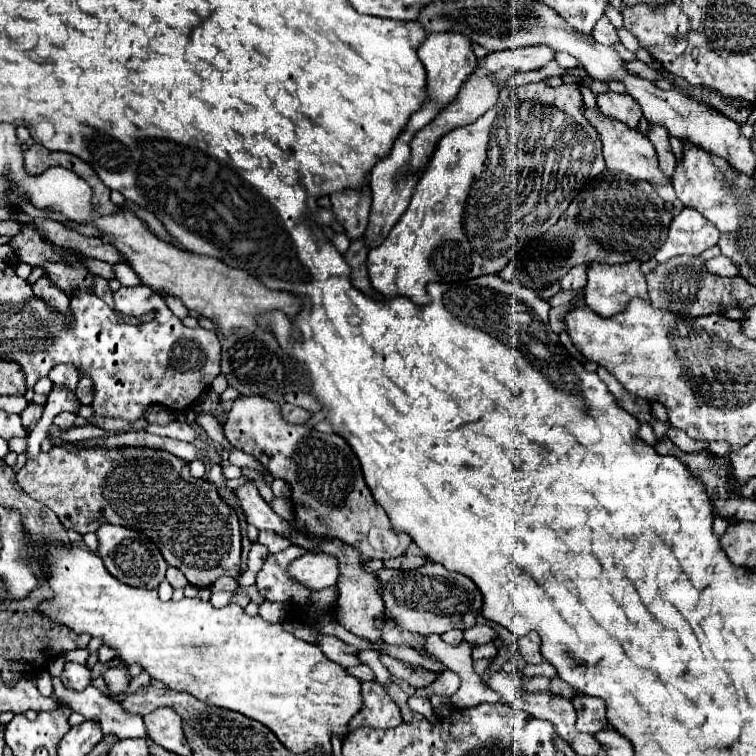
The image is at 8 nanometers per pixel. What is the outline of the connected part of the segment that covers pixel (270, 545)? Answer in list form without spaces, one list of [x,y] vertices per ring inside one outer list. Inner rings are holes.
[[[260,531],[258,542],[265,545],[270,553],[278,553],[291,545],[289,539],[272,531]]]

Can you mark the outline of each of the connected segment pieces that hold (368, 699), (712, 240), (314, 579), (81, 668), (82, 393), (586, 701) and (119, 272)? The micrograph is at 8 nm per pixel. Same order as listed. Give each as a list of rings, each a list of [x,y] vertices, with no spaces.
[[[363,683],[363,709],[351,719],[349,729],[393,729],[401,723],[401,711],[379,683]]]
[[[691,207],[684,209],[672,219],[667,241],[657,249],[655,259],[665,263],[675,255],[701,255],[709,247],[717,245],[719,231],[701,213]]]
[[[307,553],[289,565],[289,577],[309,589],[327,589],[337,583],[339,559],[327,553]]]
[[[67,663],[65,671],[61,675],[63,685],[67,685],[67,689],[75,689],[75,691],[83,691],[87,685],[91,685],[91,673],[85,665],[79,663]]]
[[[85,373],[79,375],[79,383],[77,383],[77,389],[75,389],[75,395],[83,405],[91,405],[91,401],[93,401],[93,381],[89,379],[89,375],[85,375]]]
[[[575,693],[571,697],[571,703],[577,711],[577,729],[585,733],[597,733],[601,731],[601,719],[605,719],[605,703],[601,699]]]
[[[126,263],[113,265],[115,278],[126,287],[141,285],[141,281],[134,270]]]

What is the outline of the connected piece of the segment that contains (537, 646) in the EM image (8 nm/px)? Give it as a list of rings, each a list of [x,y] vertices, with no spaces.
[[[521,637],[517,645],[519,645],[519,653],[523,655],[523,659],[525,659],[527,663],[537,665],[537,663],[543,661],[543,657],[541,657],[541,641],[539,641],[539,637]]]

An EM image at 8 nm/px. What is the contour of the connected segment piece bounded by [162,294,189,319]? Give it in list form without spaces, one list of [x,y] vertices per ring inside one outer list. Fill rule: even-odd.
[[[162,294],[166,300],[166,304],[169,309],[180,319],[189,316],[189,310],[183,305],[183,303],[175,297]]]

